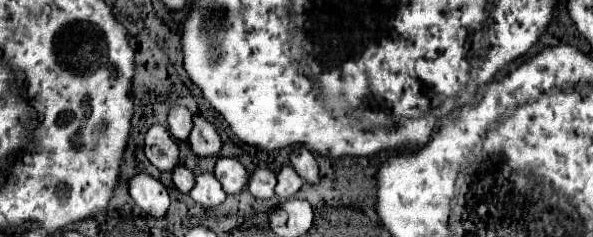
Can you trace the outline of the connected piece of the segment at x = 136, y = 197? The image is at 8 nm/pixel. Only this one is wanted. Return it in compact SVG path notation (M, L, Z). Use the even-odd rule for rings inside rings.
M137 173L129 179L129 195L143 213L153 217L163 217L169 209L169 193L165 185L147 173Z

